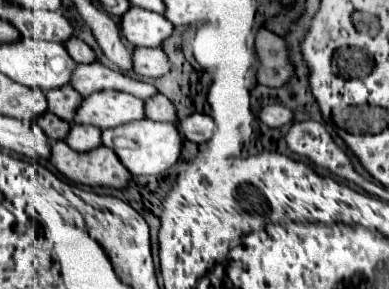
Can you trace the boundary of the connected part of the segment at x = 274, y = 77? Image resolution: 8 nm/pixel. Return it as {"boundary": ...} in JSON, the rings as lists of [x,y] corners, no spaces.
{"boundary":[[[260,28],[256,32],[254,48],[258,56],[258,72],[256,72],[258,84],[282,86],[292,76],[292,66],[288,62],[284,40],[278,34]]]}

